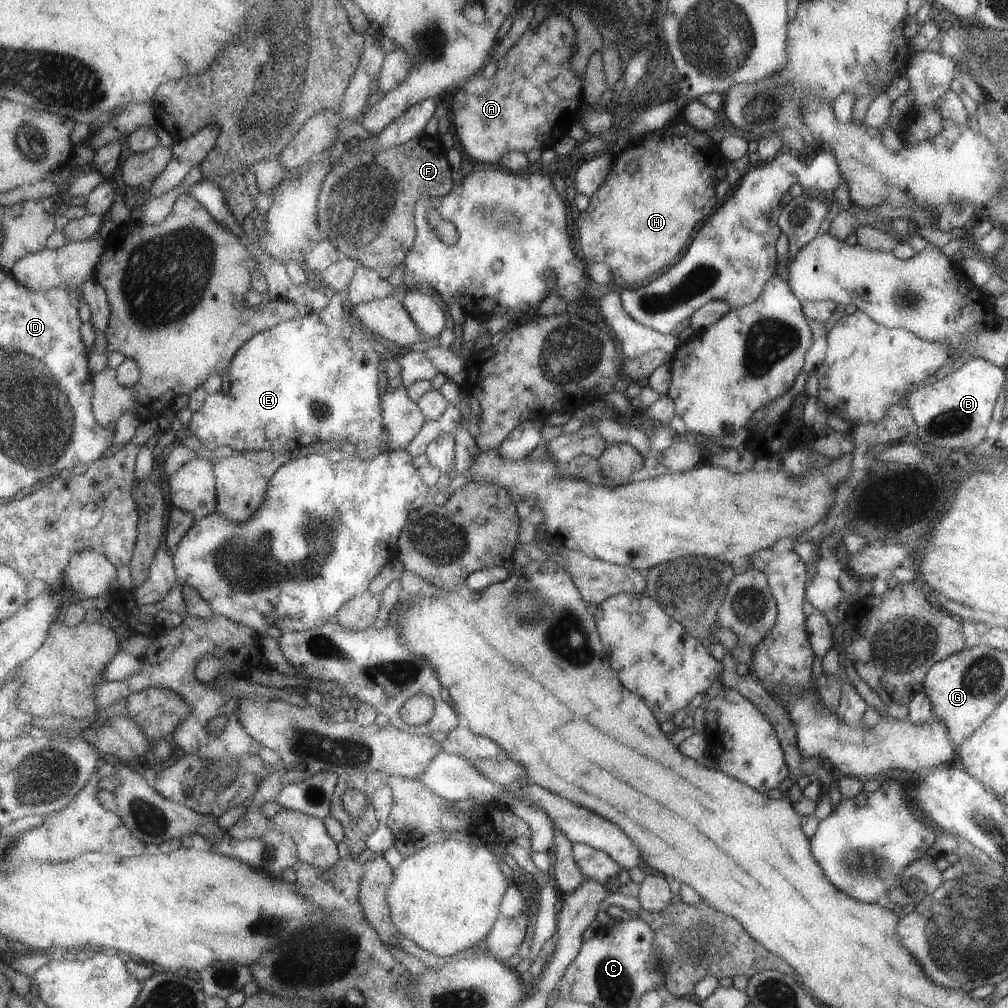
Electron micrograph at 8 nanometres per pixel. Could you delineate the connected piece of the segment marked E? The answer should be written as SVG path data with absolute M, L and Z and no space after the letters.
M345 292L333 293L330 304L323 310L279 322L271 330L249 340L249 344L237 352L237 360L233 360L229 368L230 389L225 392L217 384L211 385L207 400L188 422L191 434L211 451L229 446L233 452L286 453L319 440L335 439L349 440L357 446L355 453L360 459L385 453L384 436L387 432L382 407L379 408L379 380L389 360L384 361L385 357L375 350L368 332L351 328L348 315Z

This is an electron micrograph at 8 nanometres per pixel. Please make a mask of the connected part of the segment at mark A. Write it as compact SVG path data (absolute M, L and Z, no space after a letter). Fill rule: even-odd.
M555 16L540 23L534 30L527 29L515 46L499 62L497 74L491 80L475 76L461 92L453 98L451 124L459 136L463 152L470 158L487 164L497 164L511 151L531 152L536 148L552 148L555 142L566 136L571 126L578 122L584 107L583 75L571 73L575 28L565 16Z

